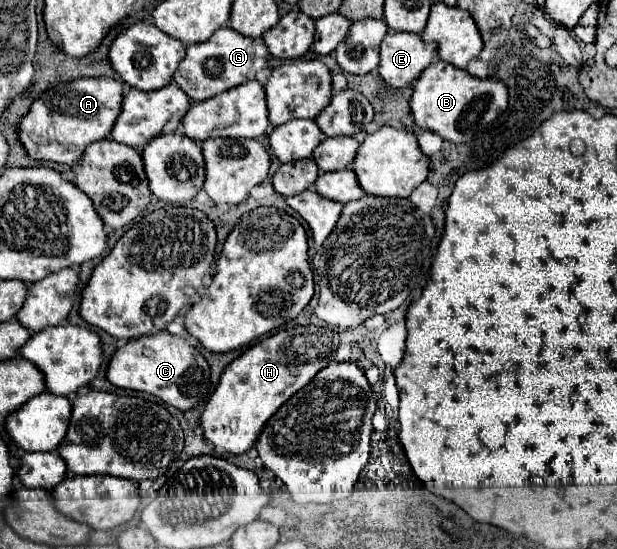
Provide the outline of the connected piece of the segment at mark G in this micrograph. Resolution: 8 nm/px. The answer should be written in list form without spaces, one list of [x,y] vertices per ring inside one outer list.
[[[223,27],[215,31],[215,35],[207,43],[195,43],[187,47],[185,59],[179,63],[179,69],[173,75],[173,81],[185,91],[185,95],[191,101],[207,101],[227,89],[233,89],[235,85],[247,83],[255,79],[255,73],[267,67],[269,49],[265,41],[243,37],[231,27]]]

